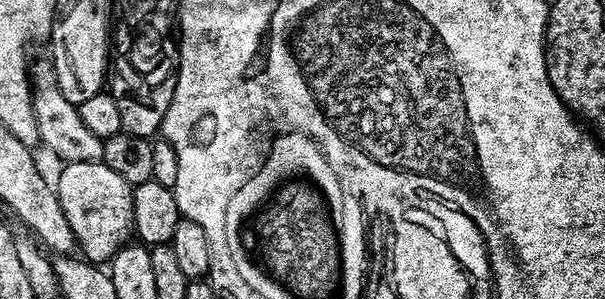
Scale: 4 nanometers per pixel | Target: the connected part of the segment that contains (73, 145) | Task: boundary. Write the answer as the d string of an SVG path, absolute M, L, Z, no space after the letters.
M33 50L30 55L30 82L32 84L32 104L38 125L40 143L48 146L64 163L99 163L102 160L104 140L98 138L86 125L82 125L79 110L60 92L56 71L47 50Z

